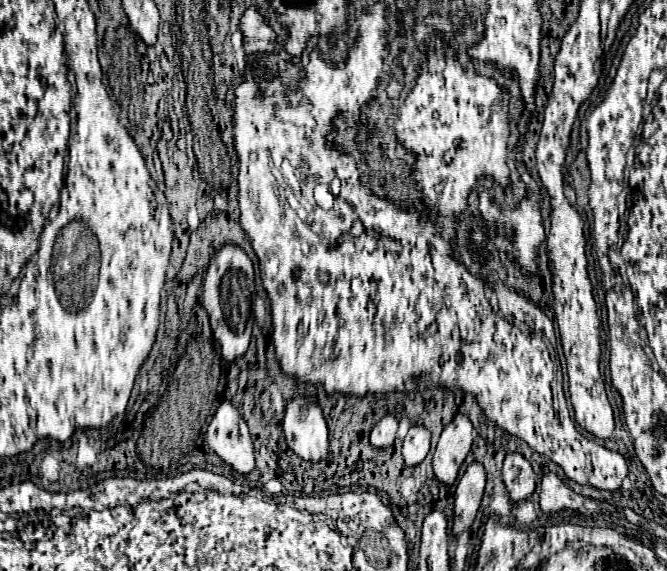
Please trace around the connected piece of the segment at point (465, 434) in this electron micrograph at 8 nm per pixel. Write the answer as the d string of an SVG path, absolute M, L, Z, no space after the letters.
M456 414L452 422L444 426L432 460L434 474L442 484L454 484L458 470L472 448L472 440L472 422L464 414Z

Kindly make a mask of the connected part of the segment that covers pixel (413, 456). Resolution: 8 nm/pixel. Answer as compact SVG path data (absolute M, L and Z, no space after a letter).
M414 424L408 430L408 434L404 438L404 448L402 448L406 466L420 464L426 458L428 450L430 450L430 432L424 426Z

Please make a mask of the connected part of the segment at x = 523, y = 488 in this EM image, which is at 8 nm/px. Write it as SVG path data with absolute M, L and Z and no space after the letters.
M506 454L502 480L514 502L530 498L536 488L536 476L530 462L522 454Z

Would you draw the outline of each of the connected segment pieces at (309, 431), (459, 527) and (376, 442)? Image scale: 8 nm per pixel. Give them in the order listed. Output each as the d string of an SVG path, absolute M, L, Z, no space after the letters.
M304 396L294 398L284 416L284 436L290 450L302 460L320 462L328 454L328 426L318 404Z
M472 462L454 490L454 522L452 522L454 536L460 536L464 530L472 526L484 494L484 482L486 482L484 466L480 462Z
M384 416L370 434L370 444L374 448L386 448L392 446L394 438L396 438L396 430L398 430L398 420L394 416Z

